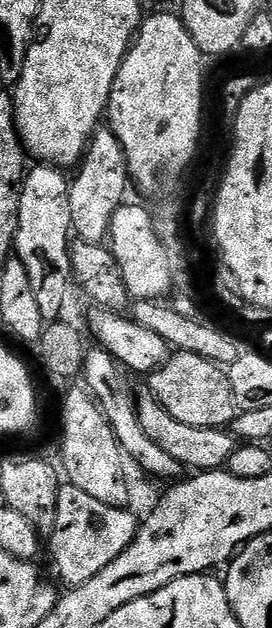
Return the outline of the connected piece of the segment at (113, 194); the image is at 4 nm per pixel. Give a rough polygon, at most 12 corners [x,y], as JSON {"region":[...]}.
{"region":[[111,127],[93,132],[69,186],[72,232],[108,239],[130,188]]}

